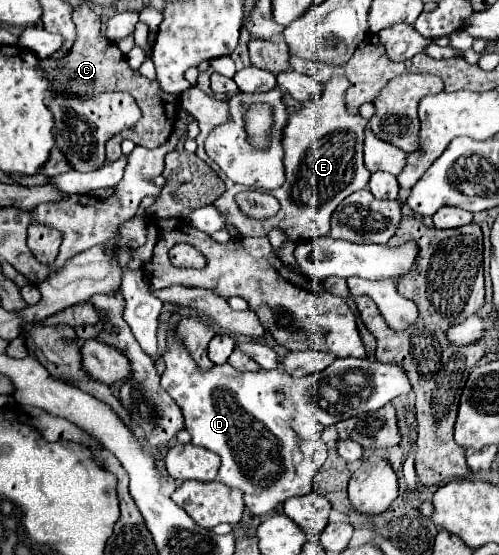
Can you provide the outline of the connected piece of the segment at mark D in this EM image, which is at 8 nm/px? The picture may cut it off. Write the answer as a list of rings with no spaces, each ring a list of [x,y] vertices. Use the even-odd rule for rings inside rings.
[[[173,331],[169,333],[163,361],[165,371],[161,375],[161,385],[181,407],[191,443],[221,457],[219,481],[241,489],[245,507],[253,515],[265,515],[285,499],[313,491],[313,475],[325,463],[328,452],[321,439],[325,427],[317,419],[318,407],[309,401],[311,392],[305,377],[289,377],[285,371],[239,373],[229,367],[229,363],[201,371],[185,347],[175,341]],[[273,411],[277,411],[277,417]],[[279,419],[285,419],[285,423],[289,423],[297,433],[291,433],[291,429],[279,431]],[[253,423],[261,423],[263,429],[259,431],[255,425],[253,433]],[[295,451],[301,451],[297,467],[293,457]]]

